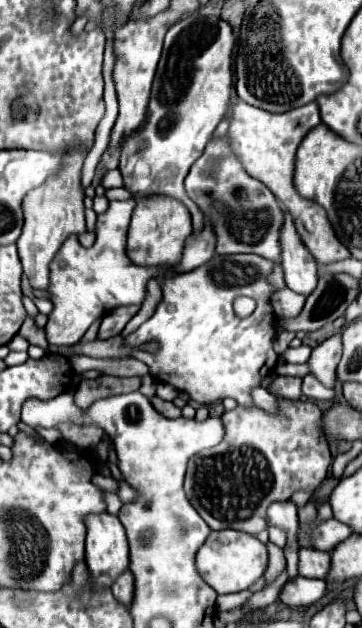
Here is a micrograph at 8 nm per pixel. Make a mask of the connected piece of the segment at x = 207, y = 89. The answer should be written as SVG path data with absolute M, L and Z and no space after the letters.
M189 16L167 30L163 54L151 90L149 116L121 146L119 170L129 192L167 194L179 198L191 214L194 232L204 225L201 210L189 200L183 180L191 164L203 154L217 124L229 110L233 90L235 36L229 22L215 16Z

